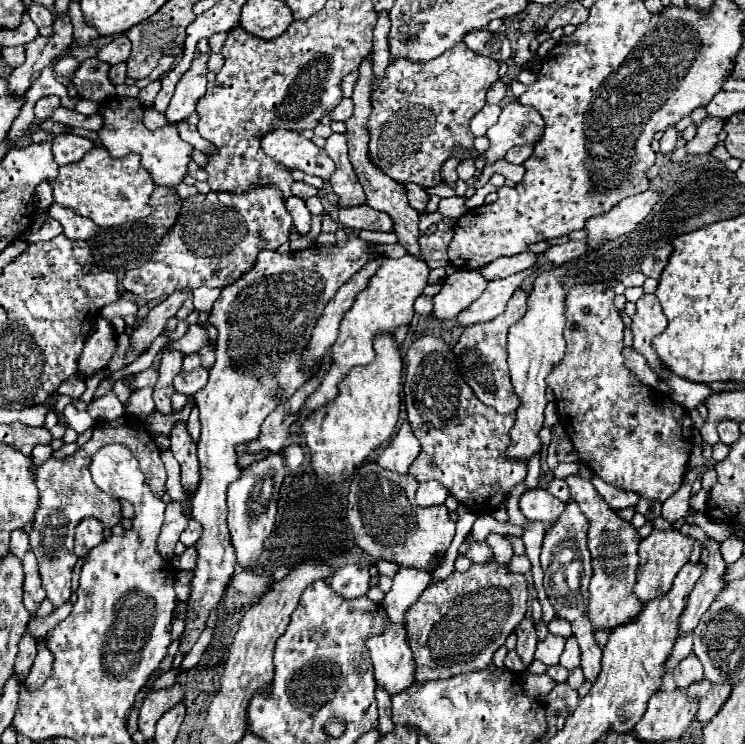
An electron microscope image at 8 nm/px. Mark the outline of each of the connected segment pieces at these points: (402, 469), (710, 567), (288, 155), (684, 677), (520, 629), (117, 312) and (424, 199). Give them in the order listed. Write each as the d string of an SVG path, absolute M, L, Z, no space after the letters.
M406 421L406 423L402 423L396 437L388 443L388 447L376 457L376 463L388 471L406 475L408 467L412 465L412 461L416 459L418 453L420 453L420 443L414 437L414 433Z
M708 539L706 551L702 553L702 561L706 565L706 573L700 577L694 591L690 593L688 607L680 619L680 633L690 633L692 629L696 629L700 617L708 611L712 601L716 601L716 595L726 587L724 583L726 563L720 555L720 543Z
M276 129L262 137L262 149L276 161L284 163L290 169L300 169L308 175L322 177L324 181L330 179L334 173L334 163L326 155L324 149L316 147L310 139L302 133Z
M688 655L686 659L682 659L678 663L678 667L672 671L674 681L676 681L676 689L688 689L692 683L700 683L704 677L702 671L702 663L698 661L696 655Z
M524 617L524 621L520 621L520 625L516 627L516 637L518 637L518 655L520 659L524 661L524 665L528 667L534 659L534 651L536 651L536 643L538 643L538 637L536 637L536 629L534 629L534 621Z
M118 299L116 303L110 303L110 305L102 307L100 315L108 317L108 319L112 321L114 317L126 317L126 315L136 315L136 311L138 311L138 305L136 305L134 301L128 301L128 299Z
M406 183L406 189L408 189L408 201L410 205L416 209L416 211L424 211L426 205L428 205L428 193L420 187L420 185L414 185L414 183Z

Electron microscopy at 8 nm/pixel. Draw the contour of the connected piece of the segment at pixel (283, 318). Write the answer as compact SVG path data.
M348 233L348 239L344 245L314 245L304 251L290 251L290 253L278 253L278 251L260 251L256 265L252 271L248 271L244 277L240 277L236 283L222 289L220 297L214 303L214 309L210 313L210 323L218 329L218 337L214 341L214 353L216 361L212 367L208 367L210 379L204 389L200 389L194 395L196 407L200 409L200 423L202 423L202 435L198 443L198 461L200 461L200 485L196 495L192 497L192 517L202 525L202 535L196 543L196 569L190 585L190 597L186 601L186 627L180 635L180 653L188 655L188 651L198 641L200 633L206 627L206 619L212 609L218 607L224 589L234 573L236 553L232 551L232 543L228 539L228 525L226 525L226 489L232 481L240 477L240 467L236 465L236 445L244 441L252 441L260 435L260 425L264 417L280 403L280 399L274 399L272 393L276 389L284 387L284 401L290 399L290 395L310 379L310 375L300 371L302 353L308 345L308 339L312 337L312 329L316 325L316 319L322 315L322 309L326 303L336 295L336 291L354 275L358 273L366 263L370 263L376 257L382 257L382 253L372 251L376 243L362 241L358 233Z

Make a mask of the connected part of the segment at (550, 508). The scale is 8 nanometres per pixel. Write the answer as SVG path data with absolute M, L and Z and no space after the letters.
M532 489L520 497L520 509L530 521L542 521L546 525L556 523L564 511L564 503L552 497L546 489Z

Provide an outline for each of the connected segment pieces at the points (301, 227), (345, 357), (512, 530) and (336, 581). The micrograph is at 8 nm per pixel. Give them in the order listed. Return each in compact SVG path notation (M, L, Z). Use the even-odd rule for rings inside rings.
M290 197L288 203L286 203L286 209L288 209L288 213L292 215L294 227L298 229L298 233L300 233L300 235L308 235L312 215L310 215L308 207L304 205L304 201L302 201L300 197Z
M404 255L402 259L386 259L378 267L378 271L370 277L368 287L356 295L352 307L346 311L340 323L340 335L330 349L330 359L332 359L330 369L322 377L322 383L316 387L316 391L306 399L306 405L304 405L306 411L316 411L318 407L334 399L334 395L338 393L340 379L352 367L372 363L372 357L374 357L372 339L378 331L396 331L400 325L408 325L412 321L412 315L414 315L412 305L414 305L414 299L422 295L428 273L430 273L430 267L412 255Z
M482 515L482 517L478 517L478 519L476 519L476 523L472 525L470 541L464 541L464 543L460 545L460 551L458 551L458 553L460 553L460 555L466 555L468 545L470 545L470 543L474 543L474 541L478 541L478 543L480 543L480 541L484 541L488 533L498 533L503 536L511 534L522 537L523 529L510 523L500 524L498 521L494 521L494 517L492 517L492 515Z
M348 565L338 569L328 579L328 583L338 595L344 595L346 599L356 599L366 595L366 591L370 589L370 573L368 573L368 567Z

